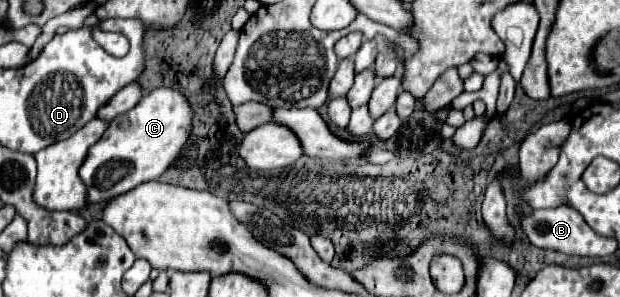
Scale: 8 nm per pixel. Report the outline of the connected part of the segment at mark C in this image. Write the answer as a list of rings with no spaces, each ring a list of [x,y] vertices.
[[[163,87],[141,97],[141,101],[133,109],[129,109],[121,117],[115,117],[109,123],[103,137],[95,145],[91,145],[83,165],[79,169],[81,181],[85,181],[85,189],[87,189],[87,203],[111,201],[113,197],[119,197],[119,195],[135,189],[141,183],[155,181],[161,173],[165,173],[165,169],[177,159],[183,145],[189,141],[191,119],[193,119],[193,109],[191,109],[189,101],[185,99],[185,95],[175,89],[163,89]]]

